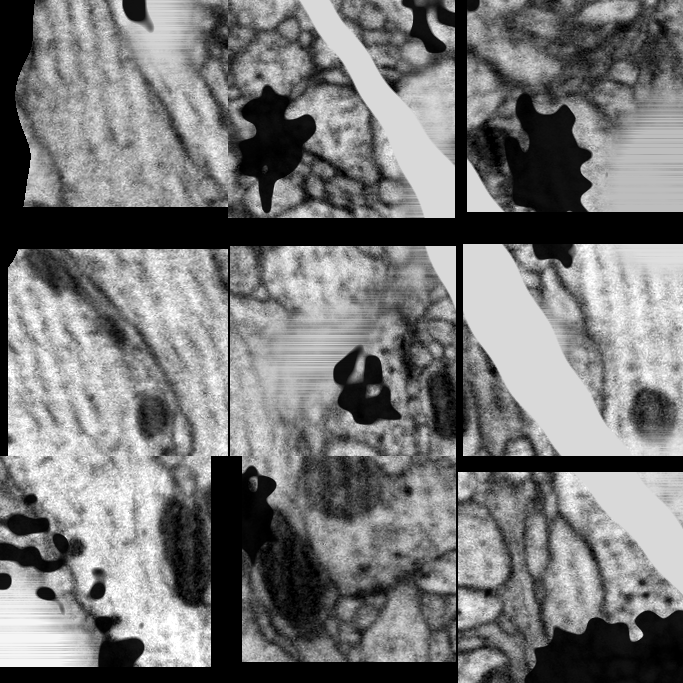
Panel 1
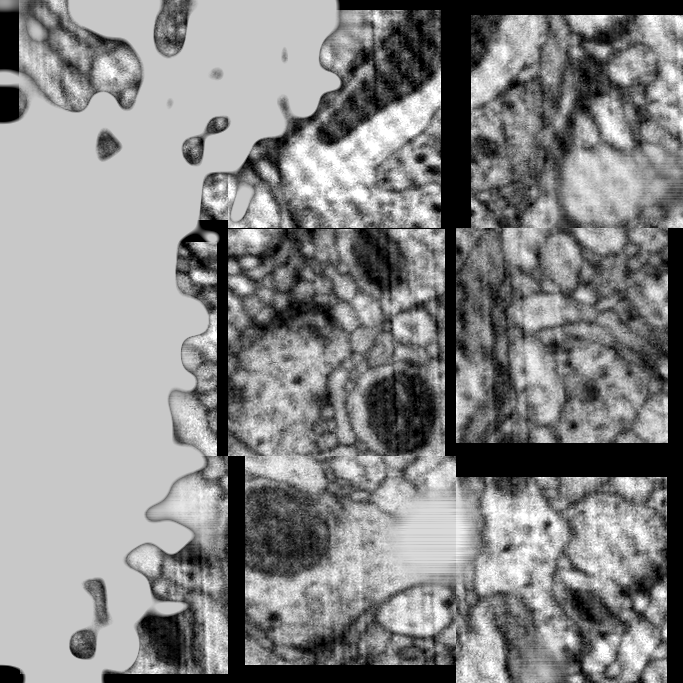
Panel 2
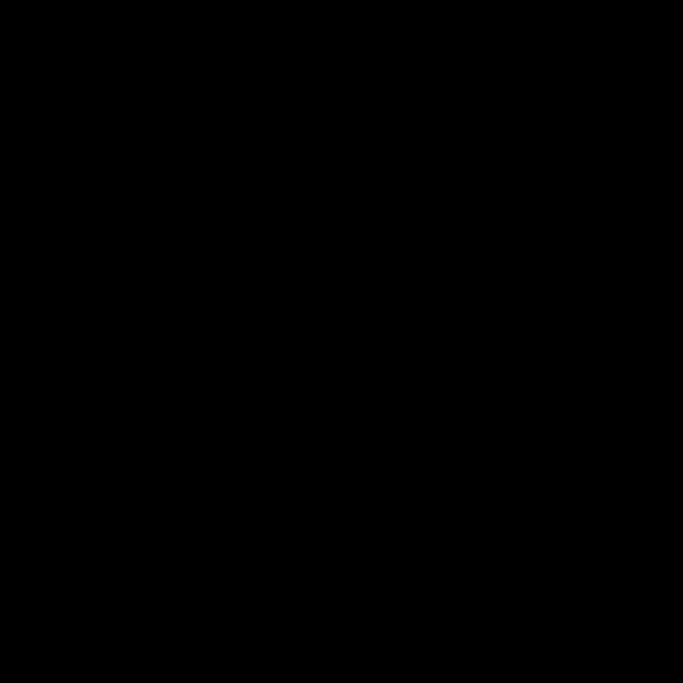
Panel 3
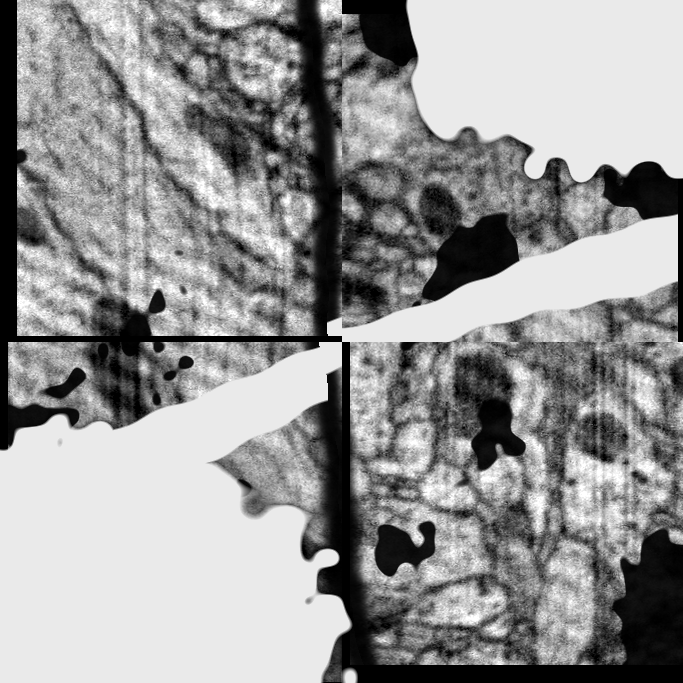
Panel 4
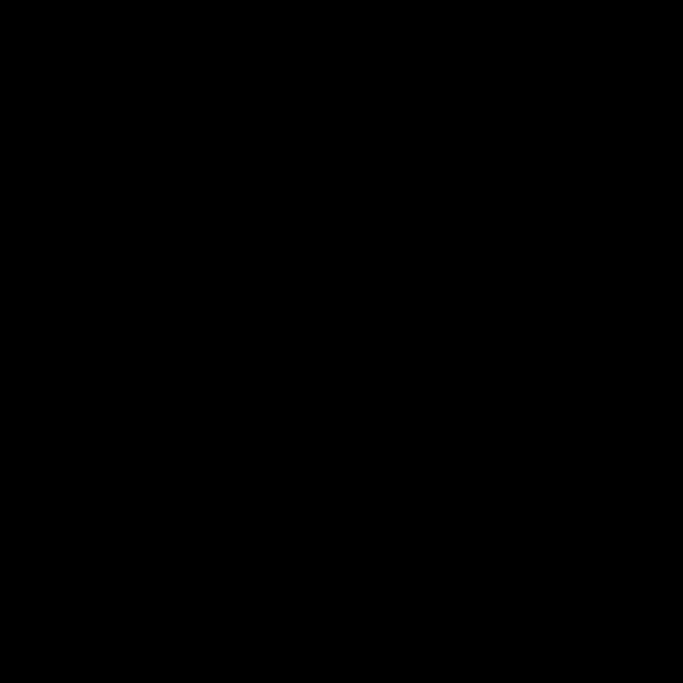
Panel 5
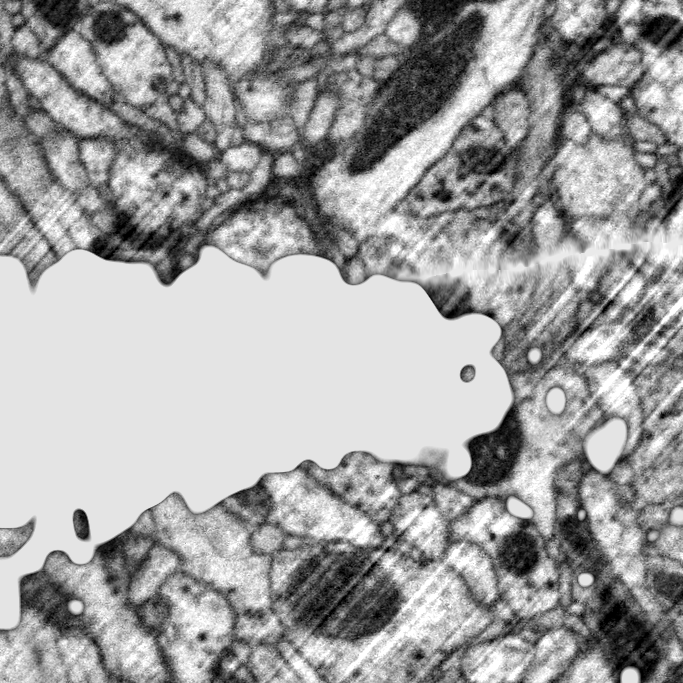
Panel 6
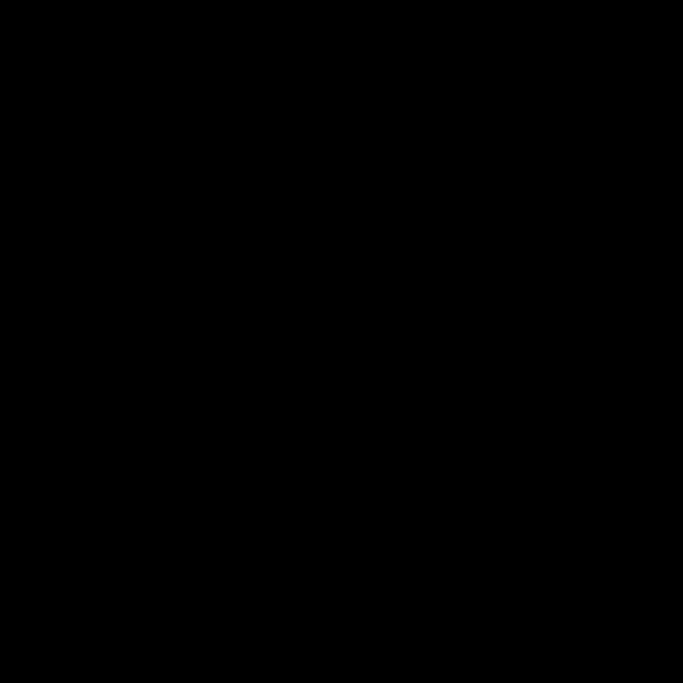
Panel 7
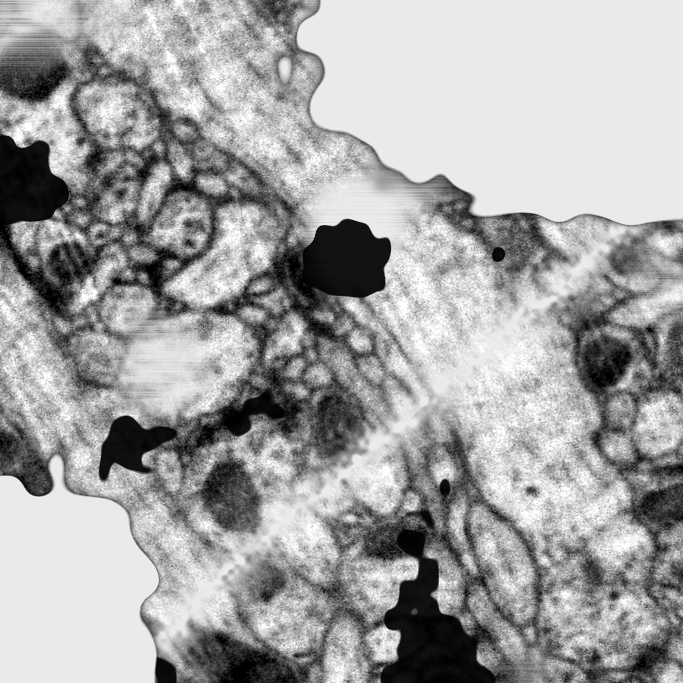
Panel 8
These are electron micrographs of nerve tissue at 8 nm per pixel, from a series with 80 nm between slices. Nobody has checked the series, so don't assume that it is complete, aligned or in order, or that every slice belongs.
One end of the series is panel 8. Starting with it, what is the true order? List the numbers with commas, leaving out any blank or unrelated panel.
8, 1, 4, 2, 6

